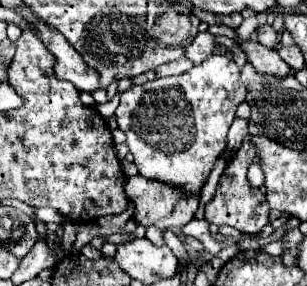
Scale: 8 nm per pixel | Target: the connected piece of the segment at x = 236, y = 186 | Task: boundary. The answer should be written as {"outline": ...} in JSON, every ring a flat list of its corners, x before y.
{"outline":[[245,135,241,149,237,151,235,159,229,163,229,167,221,175,215,197,205,205,205,219,209,223,231,225,245,235,257,235,263,231,263,227,267,225,267,215,269,215,265,195,259,189,253,189,245,177,245,165,253,163,253,157,255,157,255,145,251,141,251,135]]}

